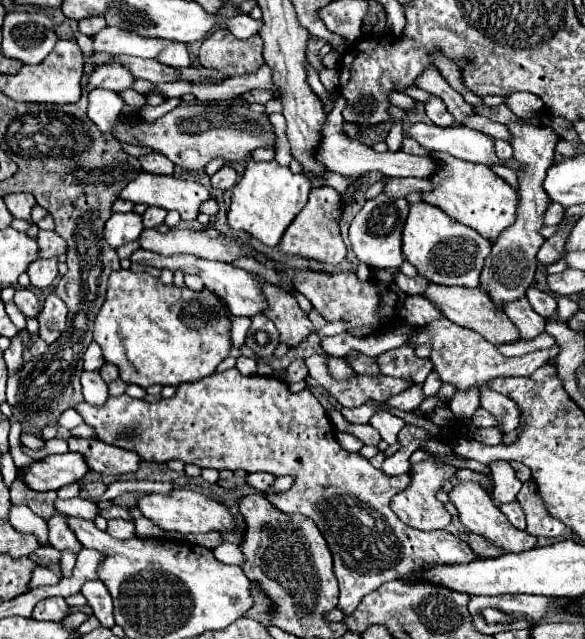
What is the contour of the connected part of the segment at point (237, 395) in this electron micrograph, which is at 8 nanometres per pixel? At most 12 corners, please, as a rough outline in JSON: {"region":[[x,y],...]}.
{"region":[[236,368],[148,404],[76,410],[146,462],[292,476],[268,500],[320,526],[350,616],[424,564],[388,476],[346,452],[308,388]]}

